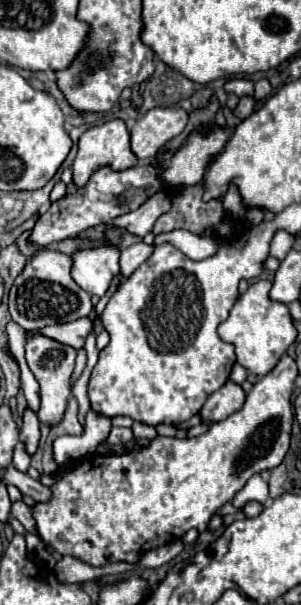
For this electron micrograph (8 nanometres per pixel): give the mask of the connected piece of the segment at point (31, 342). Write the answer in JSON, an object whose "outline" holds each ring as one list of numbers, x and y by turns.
{"outline":[[33,334,27,338,27,344,25,344,27,364,41,386,39,420,49,426,57,424,65,414,67,400,71,396,71,374,73,374,73,366,75,366,75,354,77,354,77,350,73,350,71,346,65,346,53,338,45,338,43,334]]}

